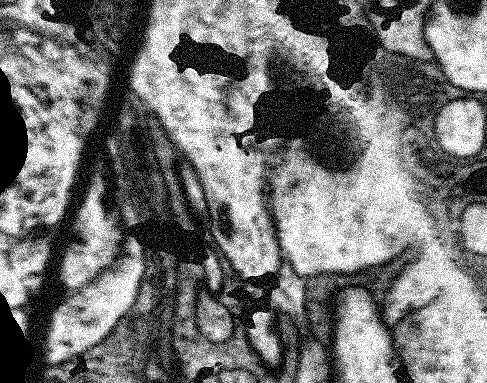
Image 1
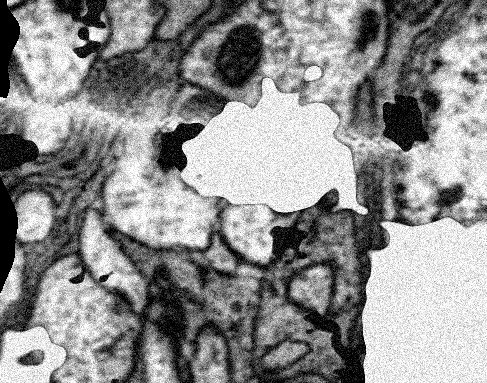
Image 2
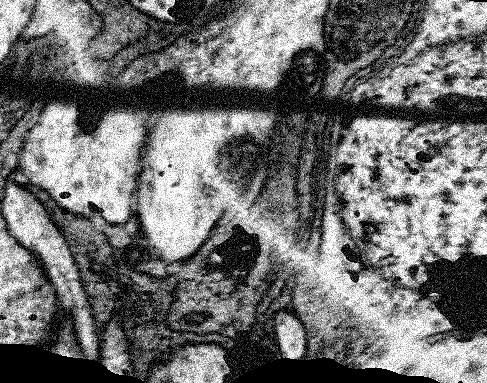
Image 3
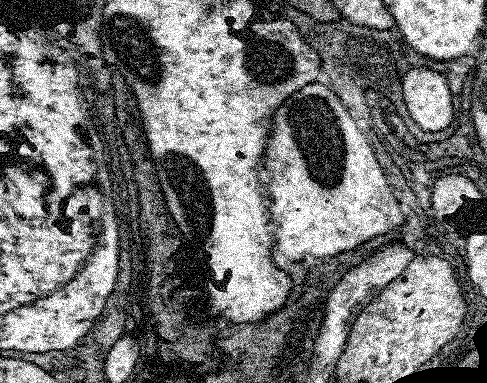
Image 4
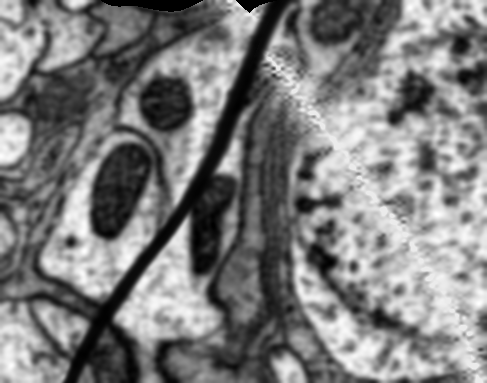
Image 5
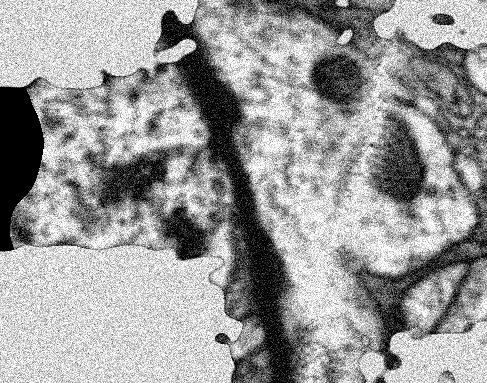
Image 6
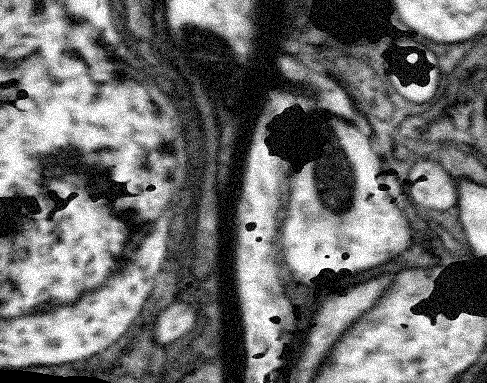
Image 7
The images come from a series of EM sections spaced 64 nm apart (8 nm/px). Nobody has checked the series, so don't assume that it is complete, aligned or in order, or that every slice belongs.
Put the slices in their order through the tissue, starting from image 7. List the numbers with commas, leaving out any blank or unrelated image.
7, 6, 5, 4, 3, 2, 1

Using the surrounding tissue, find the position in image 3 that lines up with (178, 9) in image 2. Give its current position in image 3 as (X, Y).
(113, 31)

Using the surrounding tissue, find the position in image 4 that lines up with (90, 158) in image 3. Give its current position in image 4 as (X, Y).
(318, 201)

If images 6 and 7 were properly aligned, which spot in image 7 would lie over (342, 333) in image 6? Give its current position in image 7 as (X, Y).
(256, 328)

